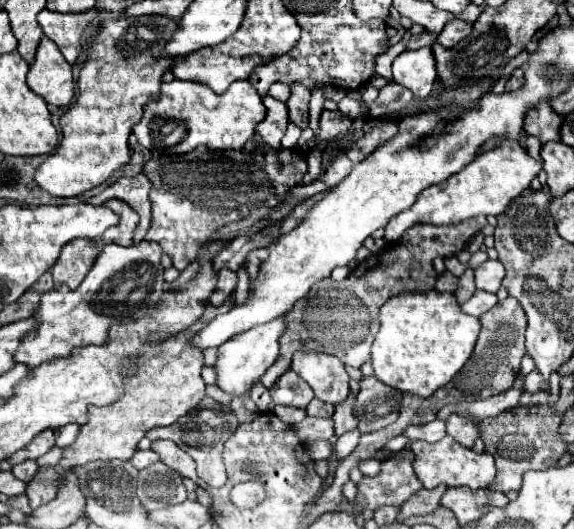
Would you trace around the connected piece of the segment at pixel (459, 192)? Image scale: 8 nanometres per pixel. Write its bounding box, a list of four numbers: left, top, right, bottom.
[386,140,542,244]

